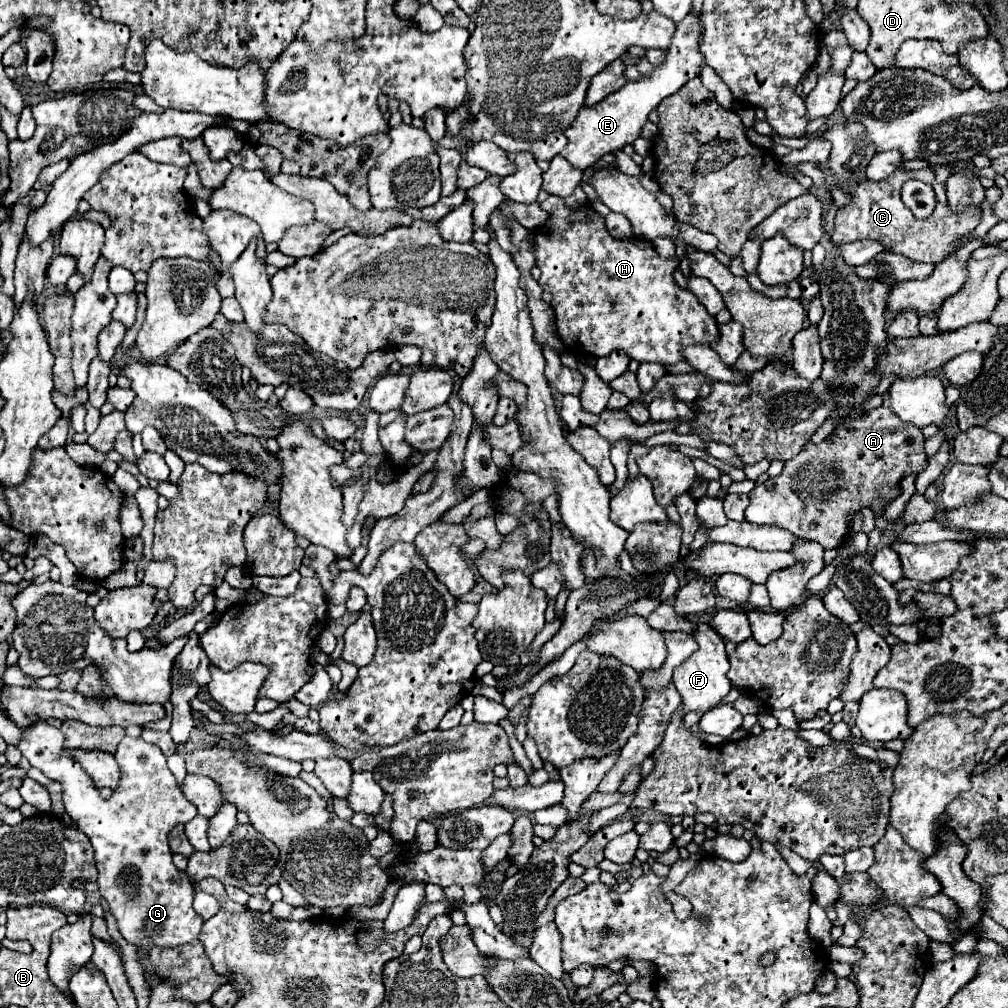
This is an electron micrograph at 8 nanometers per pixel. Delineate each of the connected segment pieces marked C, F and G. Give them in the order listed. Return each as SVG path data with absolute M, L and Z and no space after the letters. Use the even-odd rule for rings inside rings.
M931 166L916 171L898 169L884 181L866 179L860 185L854 185L850 189L850 199L852 201L846 207L840 207L836 213L836 229L832 235L832 241L836 245L858 241L858 239L872 239L872 241L880 241L892 253L900 253L912 261L934 263L934 265L942 263L956 249L960 249L964 239L970 237L970 233L978 227L980 217L982 217L982 207L966 207L964 211L952 213L952 209L948 207L948 201L946 201L946 187L936 181ZM908 179L932 184L936 191L938 207L924 221L916 219L900 199L900 189Z
M696 623L696 633L692 633L692 637L696 639L698 649L674 671L674 685L684 701L686 713L688 711L710 711L732 689L732 685L726 677L730 663L728 663L724 639L714 629L710 629L710 625L706 625L706 623Z
M46 721L30 725L20 739L18 749L28 759L28 763L36 769L40 769L46 777L52 781L58 781L62 785L62 803L66 807L66 813L76 821L78 829L90 839L94 849L94 861L98 867L98 887L100 895L108 901L110 913L118 921L118 929L122 937L130 943L134 943L138 949L146 947L178 947L184 943L190 943L198 937L202 929L202 919L192 909L194 901L194 885L190 883L188 875L178 871L172 863L172 853L168 847L168 833L178 823L188 823L198 815L196 807L182 795L174 775L166 767L166 757L160 751L158 745L146 743L142 737L132 739L124 737L120 741L114 757L123 772L122 781L118 789L113 791L110 799L102 799L98 789L94 789L92 777L86 775L82 765L78 765L72 755L64 747L64 735L60 729L52 727Z

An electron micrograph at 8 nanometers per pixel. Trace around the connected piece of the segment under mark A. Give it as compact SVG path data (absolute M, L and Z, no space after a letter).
M878 407L836 427L830 441L818 445L806 443L796 457L786 461L778 477L756 485L748 493L750 505L746 509L746 521L782 527L800 539L820 543L824 551L840 547L850 535L848 517L864 507L872 509L874 501L882 501L882 513L874 517L874 525L882 533L890 531L896 523L912 525L932 521L938 511L936 483L930 483L924 493L914 493L912 503L906 505L896 521L884 517L886 505L902 493L902 479L922 473L926 465L922 431L916 425L900 421L888 407Z

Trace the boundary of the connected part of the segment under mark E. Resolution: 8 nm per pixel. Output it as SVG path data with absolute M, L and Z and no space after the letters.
M688 15L684 21L678 23L678 29L672 37L672 45L666 51L666 61L658 67L654 67L652 77L644 77L640 81L628 81L620 91L608 95L604 101L592 105L592 107L582 107L576 121L568 129L566 139L568 145L562 149L560 157L564 157L572 167L576 169L588 169L598 163L598 159L606 153L622 149L626 143L632 143L640 131L642 125L648 121L648 113L658 107L658 103L676 93L686 81L694 79L700 75L700 69L706 65L702 53L700 53L700 17Z

